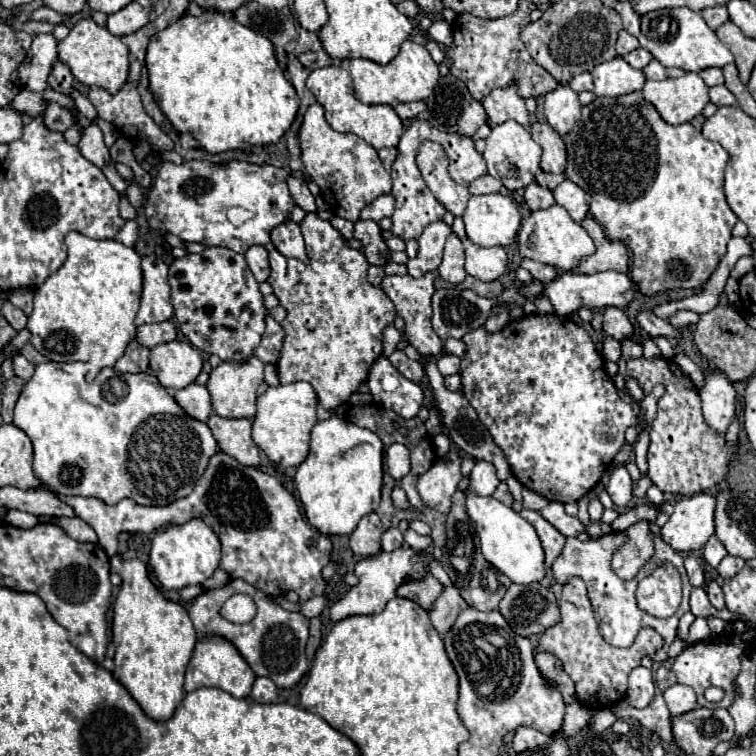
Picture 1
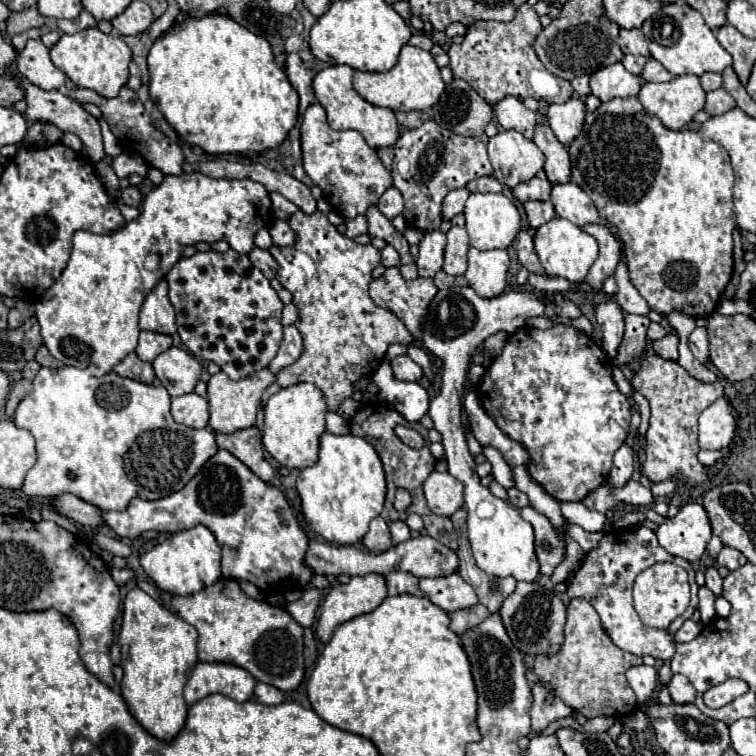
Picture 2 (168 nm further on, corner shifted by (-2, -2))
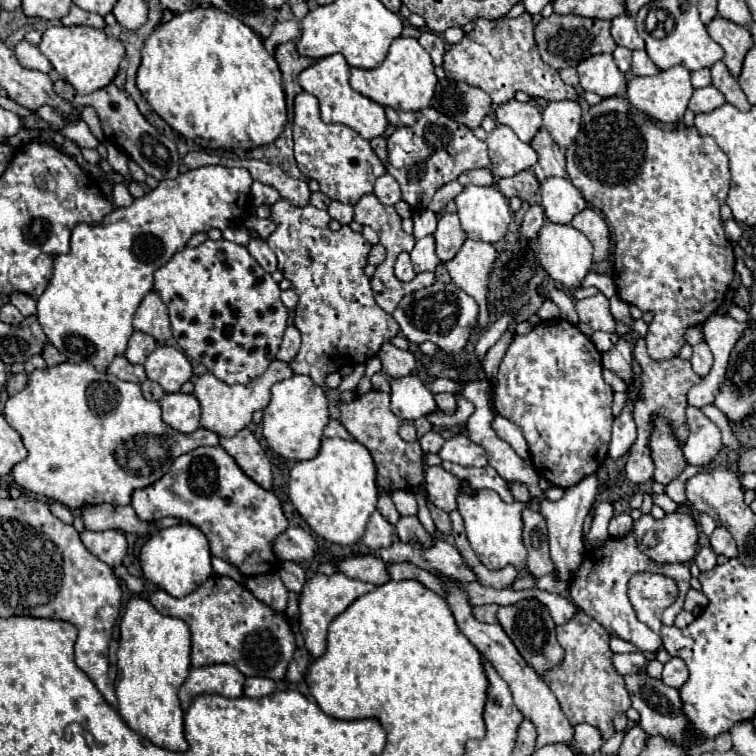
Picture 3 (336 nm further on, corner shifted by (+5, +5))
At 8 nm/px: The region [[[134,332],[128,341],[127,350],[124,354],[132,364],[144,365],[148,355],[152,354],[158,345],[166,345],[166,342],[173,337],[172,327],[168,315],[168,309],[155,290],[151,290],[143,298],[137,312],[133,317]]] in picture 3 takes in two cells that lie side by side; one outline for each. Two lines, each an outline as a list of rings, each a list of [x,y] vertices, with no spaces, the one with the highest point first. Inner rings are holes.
[[[151,290],[143,298],[133,317],[134,331],[144,332],[152,336],[159,345],[173,337],[168,309],[155,290]]]
[[[134,331],[128,341],[127,350],[124,354],[127,360],[132,364],[144,365],[148,355],[152,354],[158,348],[156,340],[144,332]]]

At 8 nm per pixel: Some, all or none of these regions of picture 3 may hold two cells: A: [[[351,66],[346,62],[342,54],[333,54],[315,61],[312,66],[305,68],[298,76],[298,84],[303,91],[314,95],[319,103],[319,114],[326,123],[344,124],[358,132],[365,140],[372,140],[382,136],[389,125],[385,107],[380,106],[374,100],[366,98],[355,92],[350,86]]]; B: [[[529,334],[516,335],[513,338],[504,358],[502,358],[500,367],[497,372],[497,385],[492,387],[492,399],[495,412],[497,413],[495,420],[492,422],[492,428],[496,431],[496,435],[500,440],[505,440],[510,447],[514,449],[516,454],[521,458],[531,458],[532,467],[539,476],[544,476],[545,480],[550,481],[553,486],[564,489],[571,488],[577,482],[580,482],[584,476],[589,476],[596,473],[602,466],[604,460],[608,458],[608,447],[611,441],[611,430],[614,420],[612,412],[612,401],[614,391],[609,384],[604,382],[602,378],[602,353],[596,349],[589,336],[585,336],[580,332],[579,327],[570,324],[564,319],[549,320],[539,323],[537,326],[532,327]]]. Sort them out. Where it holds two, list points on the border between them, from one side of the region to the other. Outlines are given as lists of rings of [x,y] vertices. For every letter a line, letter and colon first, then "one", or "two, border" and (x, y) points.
A: one
B: two, border (497, 415), (507, 417), (518, 426), (527, 444), (529, 456)

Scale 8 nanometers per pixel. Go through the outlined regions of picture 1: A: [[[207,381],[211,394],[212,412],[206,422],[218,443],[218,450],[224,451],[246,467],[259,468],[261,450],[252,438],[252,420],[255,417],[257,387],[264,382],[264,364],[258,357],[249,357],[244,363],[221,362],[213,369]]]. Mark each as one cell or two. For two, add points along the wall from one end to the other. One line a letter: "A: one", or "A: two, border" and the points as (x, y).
A: two, border (212, 412), (225, 418), (243, 417), (251, 420)

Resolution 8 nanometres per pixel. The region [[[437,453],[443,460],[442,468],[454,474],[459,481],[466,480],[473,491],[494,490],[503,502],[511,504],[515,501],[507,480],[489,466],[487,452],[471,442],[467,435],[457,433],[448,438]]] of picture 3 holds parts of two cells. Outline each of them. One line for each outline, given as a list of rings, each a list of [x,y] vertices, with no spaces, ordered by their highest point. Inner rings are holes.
[[[457,433],[445,440],[438,456],[443,461],[450,461],[465,467],[481,467],[489,465],[487,452],[484,448],[471,442],[467,435]]]
[[[442,461],[442,468],[454,474],[456,478],[459,478],[459,481],[466,480],[473,491],[480,489],[494,490],[503,502],[511,504],[515,501],[507,480],[501,478],[492,466],[465,467],[450,461]]]

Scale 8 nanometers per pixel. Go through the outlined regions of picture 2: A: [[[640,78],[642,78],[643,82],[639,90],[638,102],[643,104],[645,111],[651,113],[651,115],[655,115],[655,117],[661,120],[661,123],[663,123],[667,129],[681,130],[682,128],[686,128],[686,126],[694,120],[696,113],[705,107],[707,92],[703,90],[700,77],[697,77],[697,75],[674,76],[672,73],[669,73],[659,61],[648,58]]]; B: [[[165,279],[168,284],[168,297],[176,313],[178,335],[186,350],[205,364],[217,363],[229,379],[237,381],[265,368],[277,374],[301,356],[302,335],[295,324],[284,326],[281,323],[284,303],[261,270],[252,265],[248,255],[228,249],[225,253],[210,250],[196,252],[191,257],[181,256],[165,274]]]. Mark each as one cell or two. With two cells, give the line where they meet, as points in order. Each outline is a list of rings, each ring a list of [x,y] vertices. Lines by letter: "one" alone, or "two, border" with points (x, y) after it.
A: two, border (673, 75), (669, 80), (665, 81), (643, 81)
B: two, border (284, 326), (277, 352), (268, 363), (268, 367)

